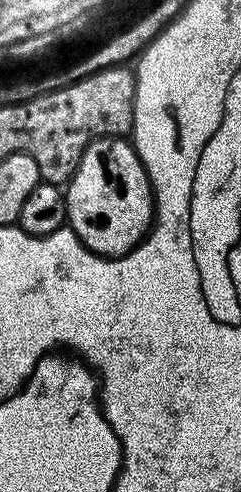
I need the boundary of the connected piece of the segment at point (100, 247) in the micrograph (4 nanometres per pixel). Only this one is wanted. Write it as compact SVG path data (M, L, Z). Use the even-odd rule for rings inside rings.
M125 137L92 140L80 155L81 160L78 161L73 176L72 171L68 176L69 188L66 186L63 191L68 226L81 238L81 243L88 251L106 257L125 255L148 236L149 228L155 223L153 186L149 183L145 167L141 164L137 152L133 150L132 142Z

